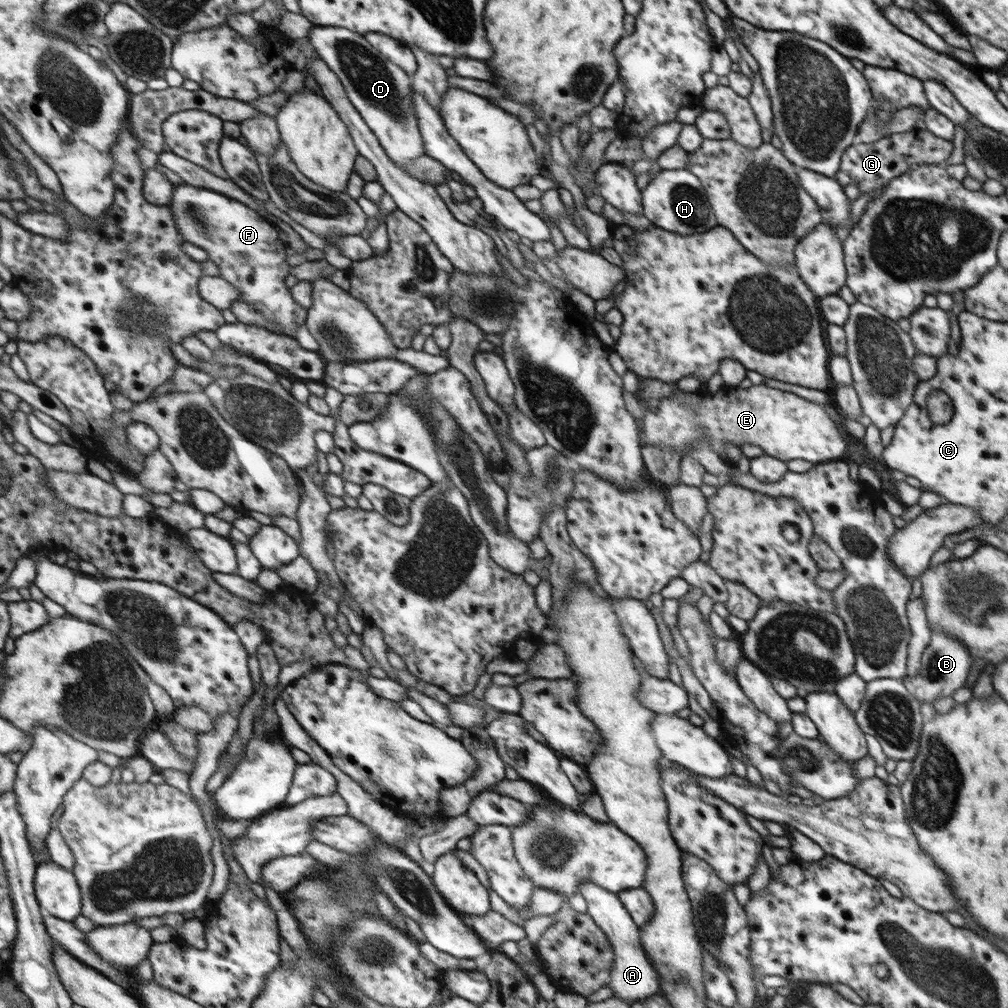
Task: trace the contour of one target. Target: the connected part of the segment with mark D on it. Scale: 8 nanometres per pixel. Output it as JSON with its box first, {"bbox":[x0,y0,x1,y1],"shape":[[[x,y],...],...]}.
{"bbox":[308,25,424,169],"shape":[[[317,25],[308,38],[318,49],[334,72],[345,85],[348,96],[353,100],[358,113],[375,135],[390,161],[402,169],[412,161],[424,157],[422,132],[418,130],[418,117],[412,100],[410,75],[365,39],[365,35],[349,28]]]}

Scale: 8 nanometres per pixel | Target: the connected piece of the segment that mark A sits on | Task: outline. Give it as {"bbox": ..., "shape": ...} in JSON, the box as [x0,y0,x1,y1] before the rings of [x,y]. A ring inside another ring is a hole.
{"bbox":[578,882,661,1004],"shape":[[[581,882],[578,893],[586,899],[587,913],[605,932],[612,944],[613,952],[616,954],[612,967],[608,970],[609,978],[607,980],[607,985],[612,989],[613,996],[631,1004],[660,992],[661,983],[658,973],[641,947],[639,926],[624,908],[618,895],[593,882]]]}

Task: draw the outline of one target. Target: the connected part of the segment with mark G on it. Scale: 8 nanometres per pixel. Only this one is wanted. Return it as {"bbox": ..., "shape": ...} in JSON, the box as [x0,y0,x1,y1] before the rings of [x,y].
{"bbox":[835,127,954,193],"shape":[[[916,127],[908,132],[898,132],[882,138],[873,144],[858,144],[851,146],[841,158],[840,170],[837,171],[835,179],[845,187],[847,184],[855,184],[859,186],[861,193],[872,192],[881,186],[887,186],[894,178],[905,174],[911,166],[922,165],[926,163],[928,166],[941,164],[944,165],[946,160],[951,156],[954,149],[952,141],[943,140],[934,136],[934,133],[928,130],[919,130]]]}

